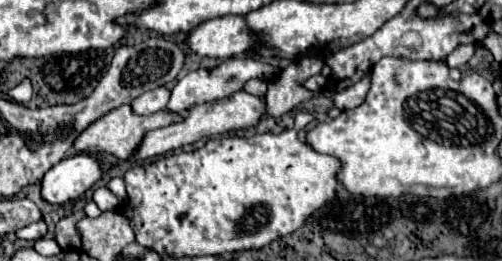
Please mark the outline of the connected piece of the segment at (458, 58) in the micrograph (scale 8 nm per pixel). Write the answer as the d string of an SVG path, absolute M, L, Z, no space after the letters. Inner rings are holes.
M459 45L449 57L447 57L447 65L449 67L461 67L465 65L475 53L475 47L473 45Z

